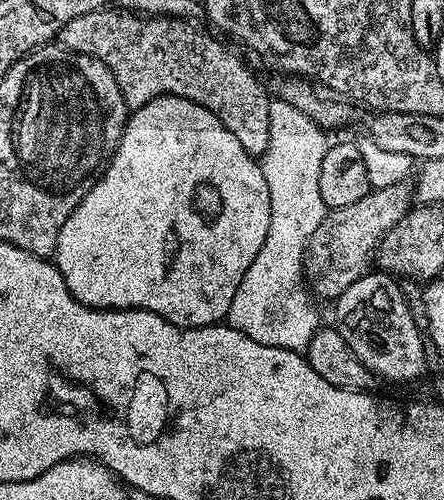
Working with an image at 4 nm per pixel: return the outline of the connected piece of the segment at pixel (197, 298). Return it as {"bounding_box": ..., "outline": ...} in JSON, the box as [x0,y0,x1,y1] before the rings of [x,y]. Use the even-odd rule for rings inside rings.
{"bounding_box":[53,95,269,327],"outline":[[[162,95],[128,114],[111,162],[96,178],[81,205],[73,209],[69,221],[61,225],[53,262],[59,268],[61,277],[65,277],[69,293],[87,307],[96,307],[98,311],[152,311],[175,327],[210,327],[226,320],[233,293],[237,293],[237,285],[241,285],[245,269],[253,265],[253,257],[257,257],[261,245],[265,245],[265,233],[269,233],[269,185],[265,185],[263,168],[256,156],[245,153],[241,141],[237,141],[237,137],[233,137],[233,133],[229,133],[229,129],[225,129],[225,125],[221,125],[209,109],[176,95]]]}

